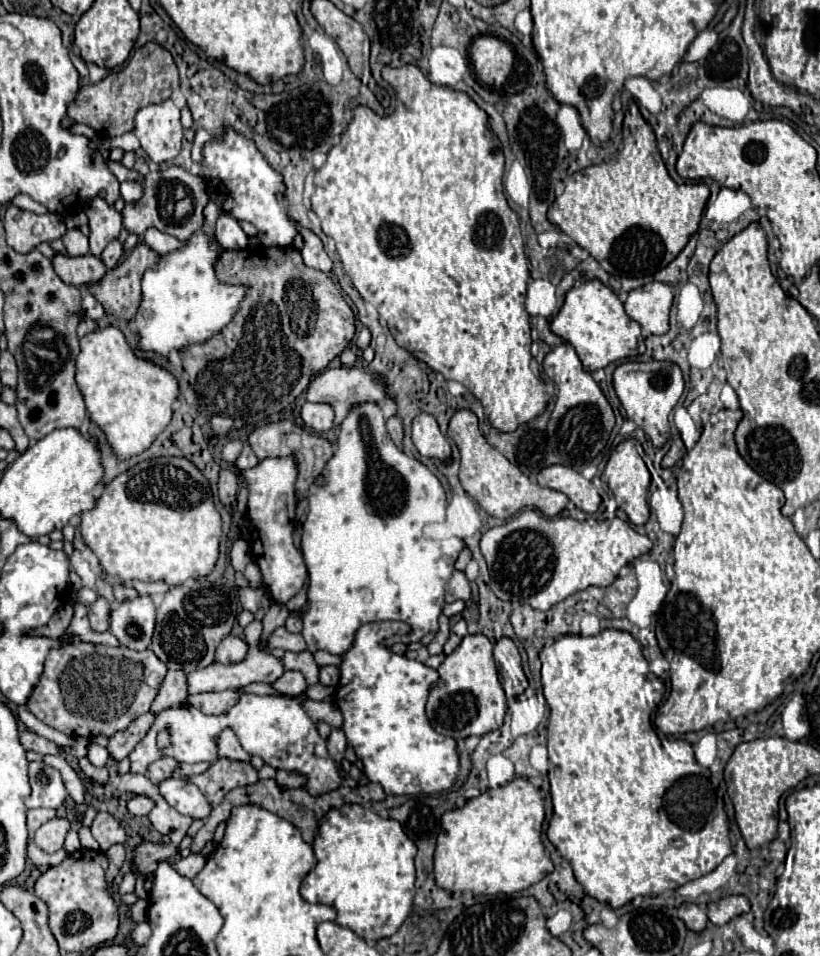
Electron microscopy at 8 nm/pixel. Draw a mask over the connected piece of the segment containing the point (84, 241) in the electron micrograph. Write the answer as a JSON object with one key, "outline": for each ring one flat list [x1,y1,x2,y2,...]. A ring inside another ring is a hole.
{"outline":[[68,230,62,236,62,242,70,256,84,256,90,251,88,236,84,236,80,230]]}

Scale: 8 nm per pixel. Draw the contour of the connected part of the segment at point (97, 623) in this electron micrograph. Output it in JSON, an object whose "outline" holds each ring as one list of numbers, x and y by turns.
{"outline":[[98,598,90,610,88,610,88,620,90,620,90,626,94,632,106,632,110,628,110,602,104,600,104,598]]}

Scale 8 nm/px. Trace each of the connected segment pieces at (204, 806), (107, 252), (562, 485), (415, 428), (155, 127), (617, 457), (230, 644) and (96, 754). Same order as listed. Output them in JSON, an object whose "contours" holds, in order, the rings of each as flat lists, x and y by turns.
{"contours":[[[170,778,160,784,160,794,166,798,166,802,176,808,180,814,186,814,190,818,208,818,212,806,204,798,204,794,184,778]],[[114,240,114,242,110,242,110,244,104,248,104,252,102,252,102,262,106,264,106,268,114,268,114,266,120,262,122,254,124,254,122,242,120,242,120,240]],[[568,466,544,468,538,474,538,484,558,490,558,492,564,492,576,504,576,508,580,508,582,512,588,512,588,514,596,512,602,502,596,486]],[[420,414,412,422,412,440,418,452,426,458,444,460,450,456,450,442,440,432,438,422,430,414]],[[172,100,140,108,134,134,152,162,174,160,182,146,180,108]],[[628,438,624,442,620,442,616,446,616,450,612,452,608,464,606,464,606,470,604,470,602,477,608,481,608,487,612,490,618,506,628,514,630,522,640,526,640,524,646,524,648,516,650,516,650,506,648,506,648,486,650,486,650,472,644,464,644,460,640,458,640,454,636,452,636,446,634,446,634,440]],[[228,636,226,640,220,642,218,650,216,650,216,662,220,664,234,664,234,662,242,662,248,654,248,644,238,638,238,636]],[[92,744,90,750,88,750,88,760,90,760,94,766,104,768,106,762,108,762,108,750,102,748,102,746,98,746,98,744]]]}

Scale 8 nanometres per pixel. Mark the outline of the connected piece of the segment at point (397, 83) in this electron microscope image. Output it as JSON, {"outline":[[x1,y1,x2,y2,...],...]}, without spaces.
{"outline":[[412,64,402,66,402,68,386,66,382,70,382,78,398,94,398,104,396,104,394,114,380,118,366,106,358,106,354,110,354,118,348,124,346,132,342,134,340,144,328,152,326,164,316,172,316,192,312,196,312,210,316,212,316,216,322,222,322,232,336,242,336,250,340,254,346,274,354,282,354,288,362,294,364,300,368,300,370,304,376,306,378,316,382,320,386,320,386,326,394,334,398,346,402,346,404,350,410,350,410,354,414,354,414,358,426,362,432,370,440,372,446,380,462,382,482,402,484,412,496,430,514,432,520,424,526,424,528,420,532,420,540,412,544,412,547,395,543,381,536,374,532,374,532,370,530,370,530,360,532,360,530,316,526,314,526,308,524,308,530,270,526,268,528,258,524,254,524,240,522,240,520,226,518,226,518,214,508,206,508,200,506,200,504,188,502,188,504,154,502,154,500,140,490,130,486,112,482,108,478,108,478,104,466,92,458,92,448,86,432,84]]}

